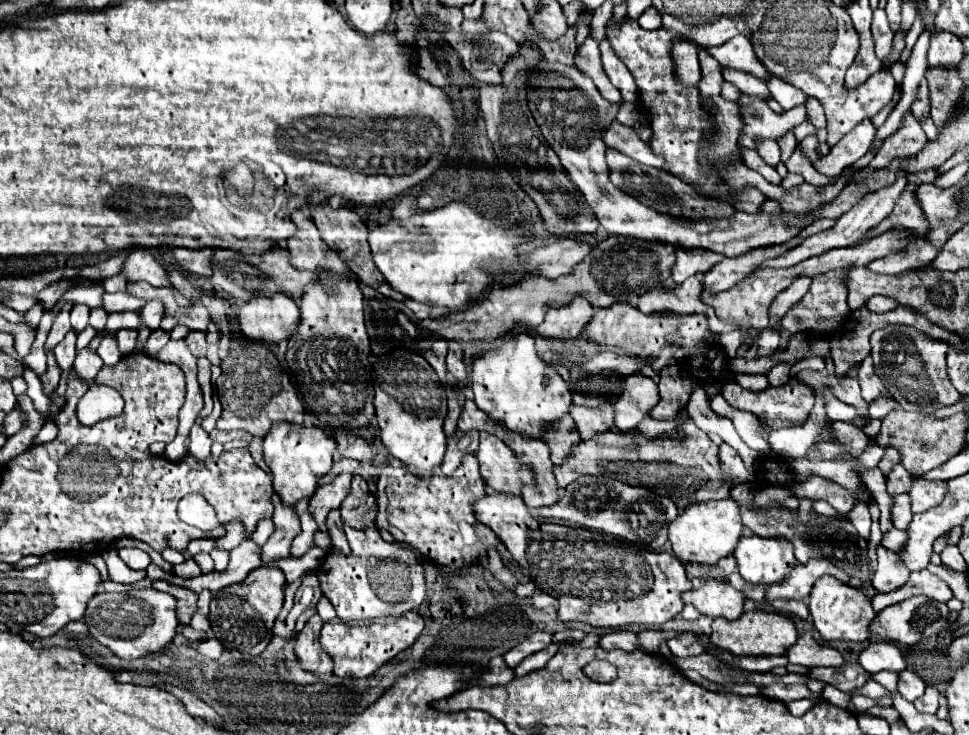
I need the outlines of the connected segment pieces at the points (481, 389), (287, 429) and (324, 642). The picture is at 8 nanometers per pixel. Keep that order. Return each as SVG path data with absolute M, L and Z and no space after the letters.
M527 333L509 335L509 341L499 341L497 347L483 349L471 359L471 389L475 393L475 403L481 411L485 411L491 419L501 421L501 425L509 431L523 433L527 437L539 439L543 435L543 425L559 419L571 407L571 391L567 383L559 377L555 369L551 369L535 351L535 337Z
M273 423L271 431L263 439L263 457L273 475L273 489L281 495L285 505L295 505L303 497L311 497L317 489L319 477L323 477L331 465L337 443L319 427L303 427L293 423Z
M405 613L401 617L389 619L389 621L373 621L365 625L355 625L355 623L343 623L341 619L331 619L323 625L319 643L327 655L331 655L335 667L333 673L337 677L353 677L361 679L367 675L373 675L383 663L393 659L397 653L403 649L411 647L419 633L423 631L423 617L419 613Z

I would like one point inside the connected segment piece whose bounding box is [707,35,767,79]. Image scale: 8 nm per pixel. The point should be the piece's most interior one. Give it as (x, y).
(737, 52)

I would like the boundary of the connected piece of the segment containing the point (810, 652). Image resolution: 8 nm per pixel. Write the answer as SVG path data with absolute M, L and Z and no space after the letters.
M803 633L797 639L797 643L791 647L787 657L789 657L789 663L803 665L803 667L809 667L809 669L843 665L843 655L829 645L817 643L811 633Z

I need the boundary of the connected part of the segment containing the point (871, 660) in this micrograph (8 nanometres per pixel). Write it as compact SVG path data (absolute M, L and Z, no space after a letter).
M879 641L879 643L871 643L861 655L859 655L859 663L865 671L869 673L877 673L877 671L893 671L893 673L901 673L907 667L905 655L901 653L901 649L891 643L891 641Z

